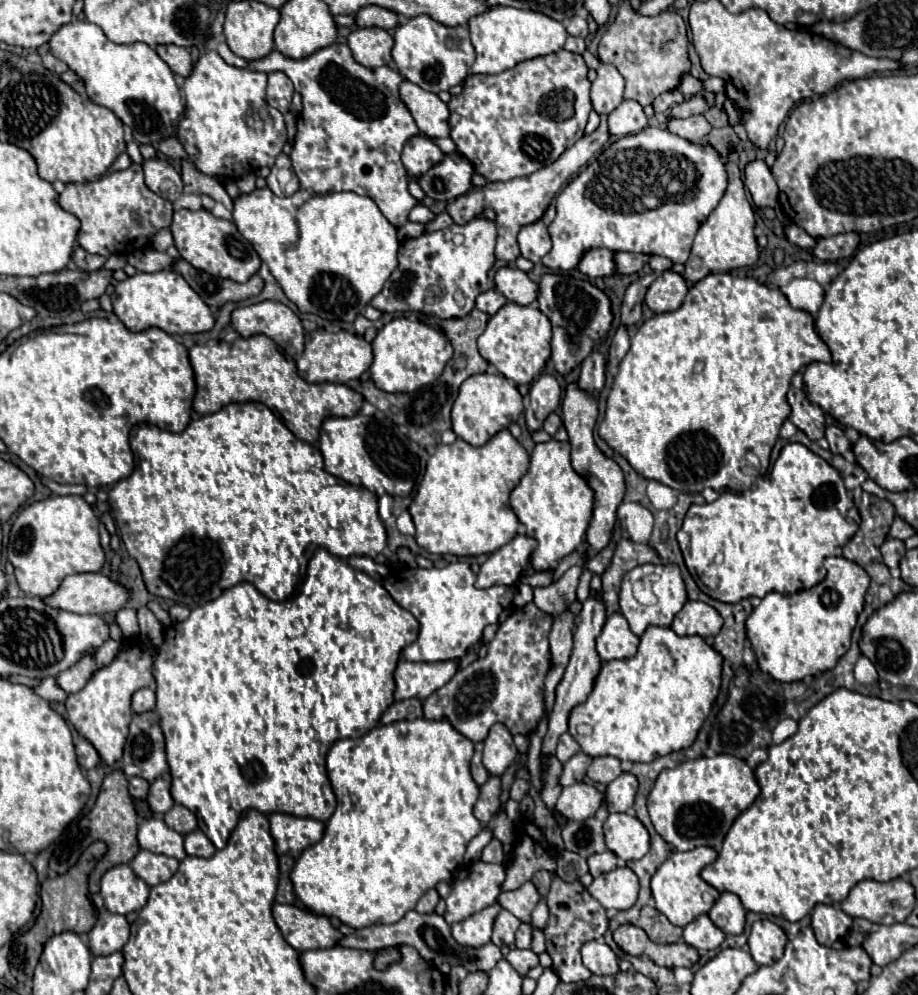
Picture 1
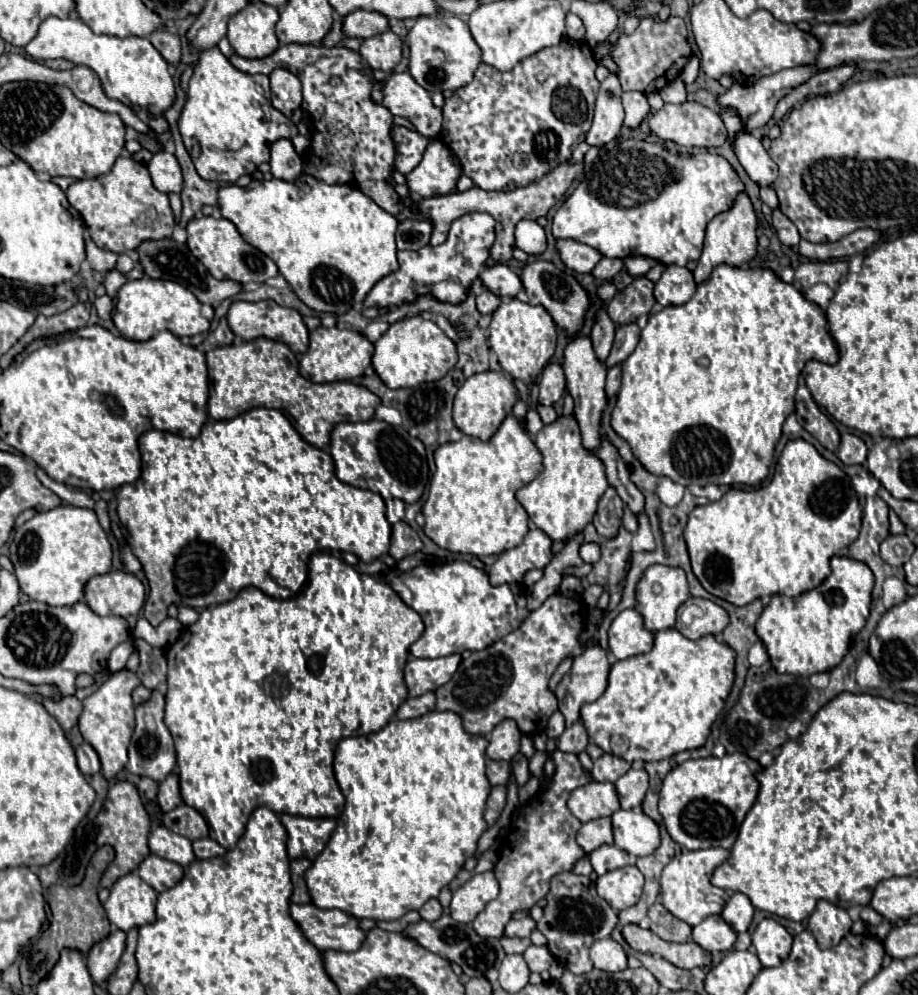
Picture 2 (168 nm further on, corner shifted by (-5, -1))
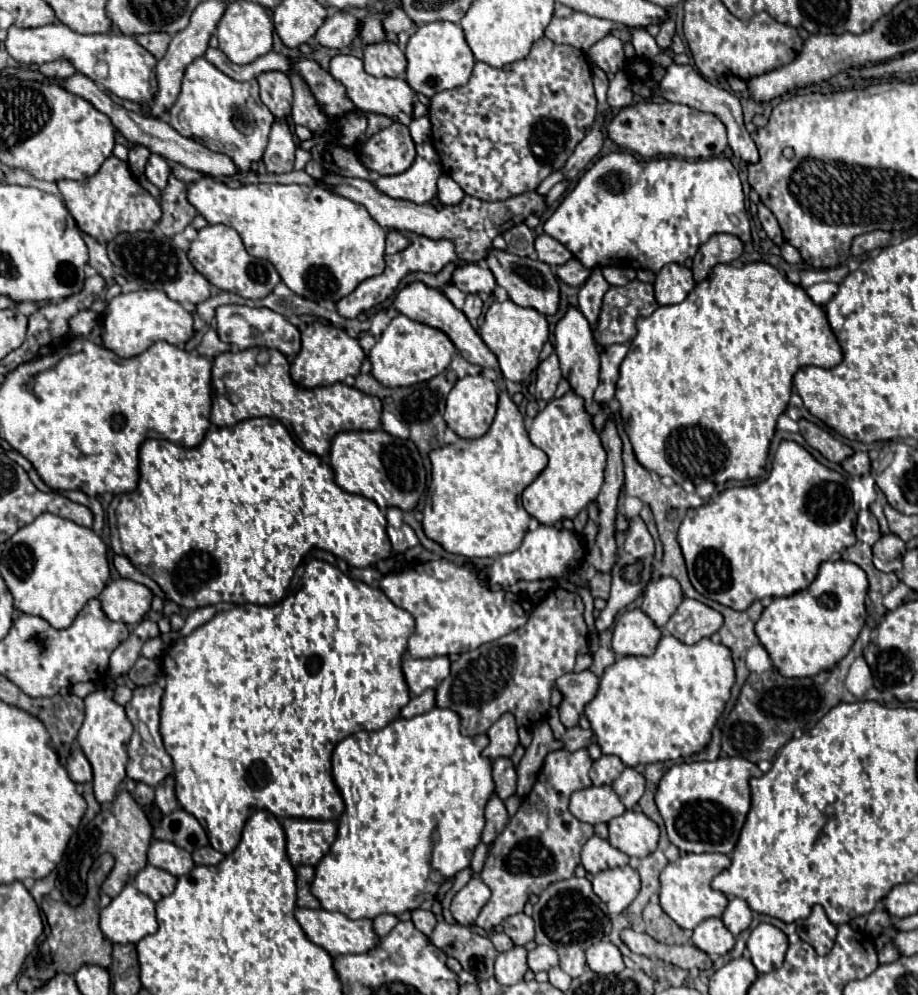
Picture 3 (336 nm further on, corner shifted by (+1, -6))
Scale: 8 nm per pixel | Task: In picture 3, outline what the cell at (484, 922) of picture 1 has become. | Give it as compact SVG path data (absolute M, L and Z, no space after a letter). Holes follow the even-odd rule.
M587 749L553 751L547 755L535 787L523 797L521 807L511 817L505 831L495 839L479 879L491 889L491 899L477 917L477 925L491 931L509 915L521 913L529 895L539 895L551 883L569 879L579 865L581 847L593 837L593 827L575 819L569 811L573 791L591 787L589 769L593 759Z

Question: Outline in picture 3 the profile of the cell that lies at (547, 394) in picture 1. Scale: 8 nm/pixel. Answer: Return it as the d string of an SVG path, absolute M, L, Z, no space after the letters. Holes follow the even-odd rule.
M551 353L547 359L543 359L537 367L537 381L535 381L535 397L543 401L551 401L557 389L557 383L561 379L559 359L555 353Z

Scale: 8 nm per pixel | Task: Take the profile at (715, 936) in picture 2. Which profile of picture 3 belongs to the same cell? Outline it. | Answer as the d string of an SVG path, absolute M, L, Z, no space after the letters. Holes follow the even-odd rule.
M711 917L695 927L693 945L707 955L725 955L735 947L735 937L719 917Z

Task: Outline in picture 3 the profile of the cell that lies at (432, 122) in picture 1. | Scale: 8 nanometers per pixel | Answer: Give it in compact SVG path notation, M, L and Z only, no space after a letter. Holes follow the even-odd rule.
M335 55L329 63L329 73L335 81L339 81L345 87L347 97L353 101L353 105L357 109L387 115L403 125L409 125L413 121L413 95L415 95L415 91L409 87L407 81L391 79L391 77L373 77L373 75L365 73L363 61L353 55Z

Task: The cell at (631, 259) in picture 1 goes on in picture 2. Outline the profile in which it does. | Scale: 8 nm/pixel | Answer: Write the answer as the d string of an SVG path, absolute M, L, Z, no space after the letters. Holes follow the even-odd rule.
M601 258L601 262L593 268L591 274L597 278L603 278L603 280L613 280L621 270L623 270L621 258Z

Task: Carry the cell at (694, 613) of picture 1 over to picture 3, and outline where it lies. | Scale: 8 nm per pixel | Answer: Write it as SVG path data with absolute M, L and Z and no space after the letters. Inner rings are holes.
M683 599L683 603L679 605L679 609L673 613L673 617L669 619L669 623L665 625L665 629L675 635L677 639L681 639L687 645L697 643L703 637L711 637L713 633L717 633L723 625L723 615L711 607L707 607L701 601L695 599ZM689 621L689 627L679 633L677 625Z

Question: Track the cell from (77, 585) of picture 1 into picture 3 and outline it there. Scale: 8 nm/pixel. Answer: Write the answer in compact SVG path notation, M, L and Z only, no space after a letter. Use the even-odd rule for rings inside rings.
M117 579L107 583L99 599L109 619L137 625L149 613L153 603L153 593L149 587L141 583L129 579Z

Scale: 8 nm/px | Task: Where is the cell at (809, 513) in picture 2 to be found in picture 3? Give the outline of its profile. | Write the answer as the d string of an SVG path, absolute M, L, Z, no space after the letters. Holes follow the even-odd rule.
M781 441L777 453L775 453L775 463L773 463L773 469L771 469L771 475L755 485L741 485L741 487L731 487L731 489L725 489L717 501L713 503L707 503L707 505L701 505L697 509L689 509L681 527L679 527L679 545L683 549L683 557L685 557L685 563L687 563L687 571L689 571L689 581L693 583L693 587L707 599L713 599L721 605L727 605L735 611L745 611L753 601L757 599L763 599L763 597L789 597L797 591L803 591L807 589L813 579L817 577L817 571L819 571L819 565L823 561L829 561L833 553L839 553L847 547L851 547L855 543L855 533L853 533L853 525L855 525L855 519L857 519L857 513L853 509L853 503L851 503L851 491L847 487L847 481L841 473L833 471L833 469L827 469L825 465L821 465L805 447L801 447L799 443L795 441Z

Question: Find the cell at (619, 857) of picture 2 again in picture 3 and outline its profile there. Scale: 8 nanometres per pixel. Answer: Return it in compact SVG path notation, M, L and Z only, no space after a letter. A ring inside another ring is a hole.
M593 835L583 851L581 851L581 865L589 871L589 873L599 873L603 869L611 869L611 867L621 867L629 861L629 857L625 853L621 853L619 849L611 847L611 843L607 839L601 839L597 835Z

